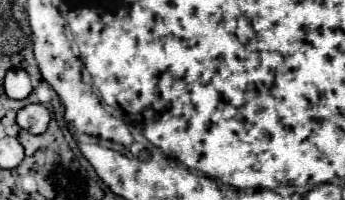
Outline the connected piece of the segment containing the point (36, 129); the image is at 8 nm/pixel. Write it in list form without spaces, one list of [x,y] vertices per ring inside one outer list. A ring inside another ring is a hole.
[[[27,105],[17,113],[17,123],[21,129],[33,133],[33,135],[41,135],[47,131],[49,125],[49,111],[43,105]]]

